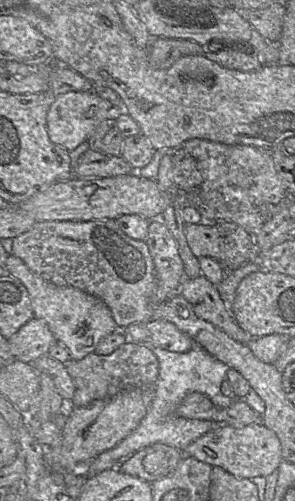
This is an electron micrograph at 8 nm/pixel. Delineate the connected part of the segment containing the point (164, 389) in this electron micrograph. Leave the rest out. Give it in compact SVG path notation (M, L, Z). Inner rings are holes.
M195 345L185 353L177 353L162 348L151 348L158 359L159 373L153 388L149 392L148 411L140 424L113 448L101 453L82 469L85 477L94 476L104 470L118 467L124 459L140 449L155 444L163 443L180 451L200 436L215 428L216 423L209 420L187 419L175 415L175 410L183 398L191 392L200 392L210 398L212 403L220 408L229 407L237 400L234 396L225 396L221 393L220 386L226 379L229 367L210 355L202 347Z

